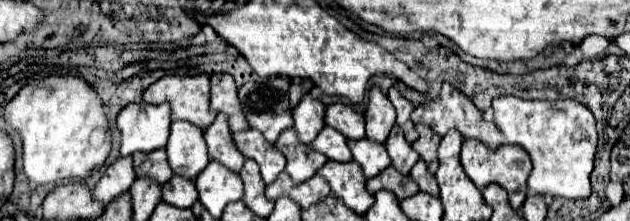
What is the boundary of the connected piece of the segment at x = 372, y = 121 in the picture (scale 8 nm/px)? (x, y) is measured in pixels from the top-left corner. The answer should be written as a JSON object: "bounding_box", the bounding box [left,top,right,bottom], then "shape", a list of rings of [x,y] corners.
{"bounding_box":[365,86,395,142],"shape":[[[373,86],[369,90],[365,118],[367,118],[367,138],[375,142],[385,142],[395,124],[395,108],[379,86]]]}

